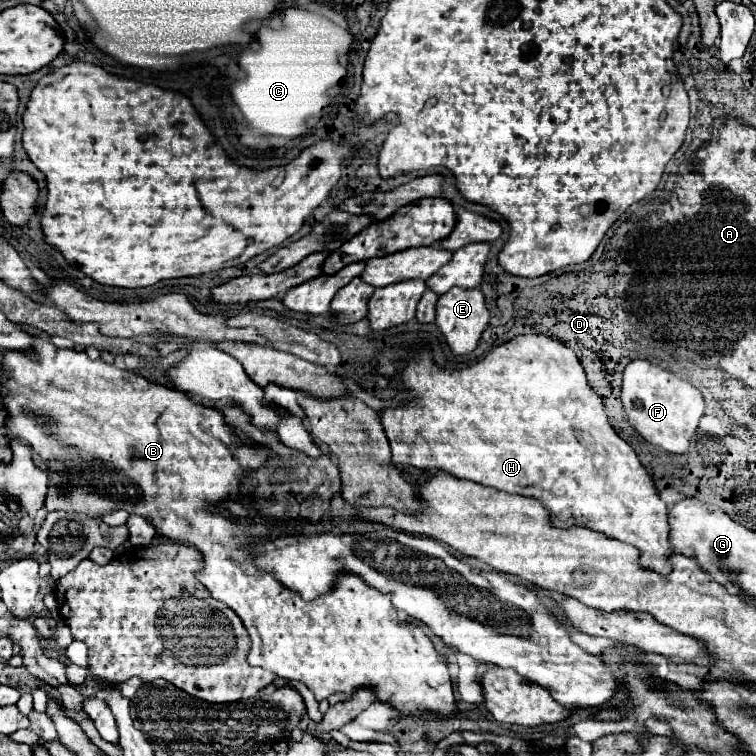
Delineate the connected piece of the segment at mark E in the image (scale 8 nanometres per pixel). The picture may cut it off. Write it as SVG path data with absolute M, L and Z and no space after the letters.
M459 287L449 289L437 301L437 319L435 319L435 323L443 331L445 341L447 341L447 345L451 347L451 351L455 355L471 353L477 347L477 341L479 341L485 325L489 323L489 311L485 307L483 293L479 289L459 289Z

